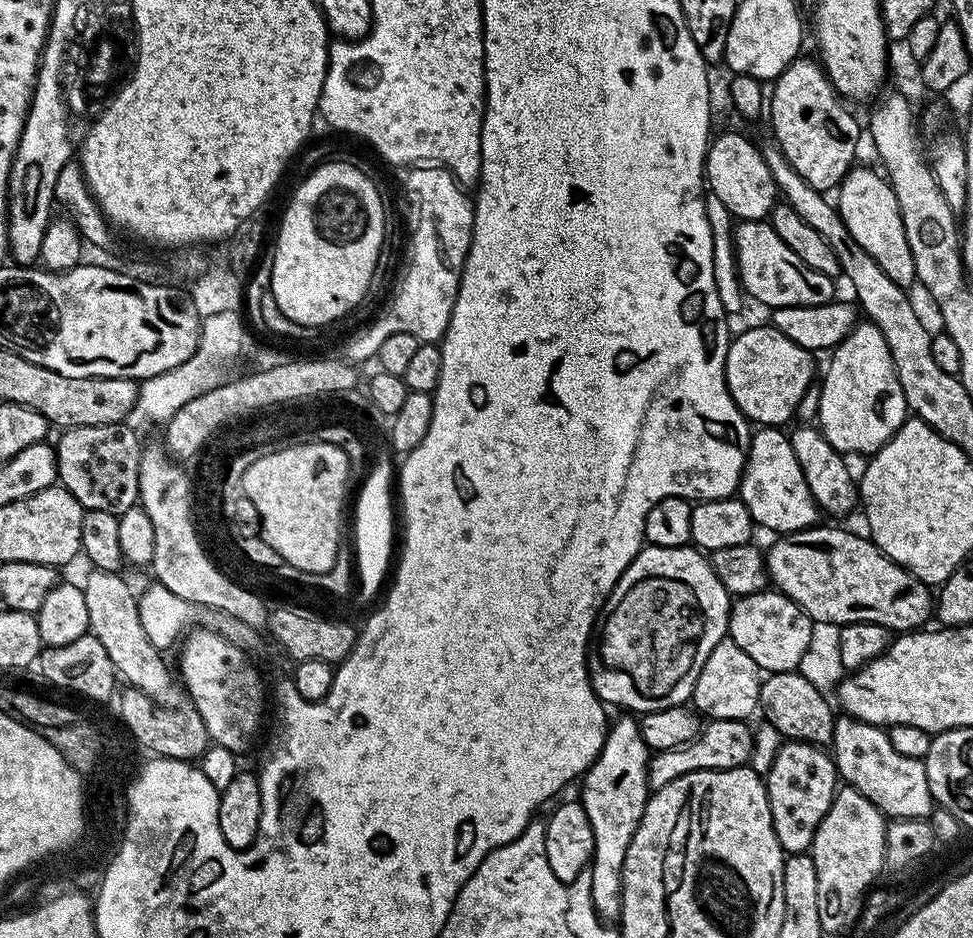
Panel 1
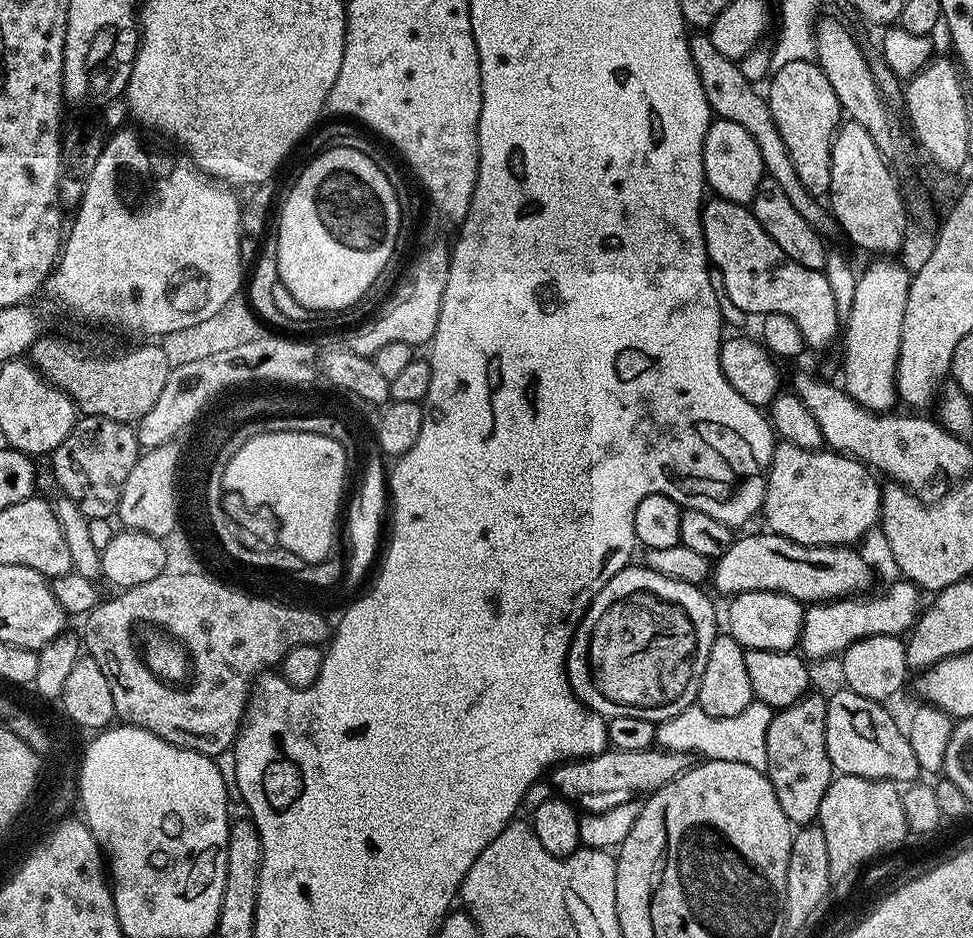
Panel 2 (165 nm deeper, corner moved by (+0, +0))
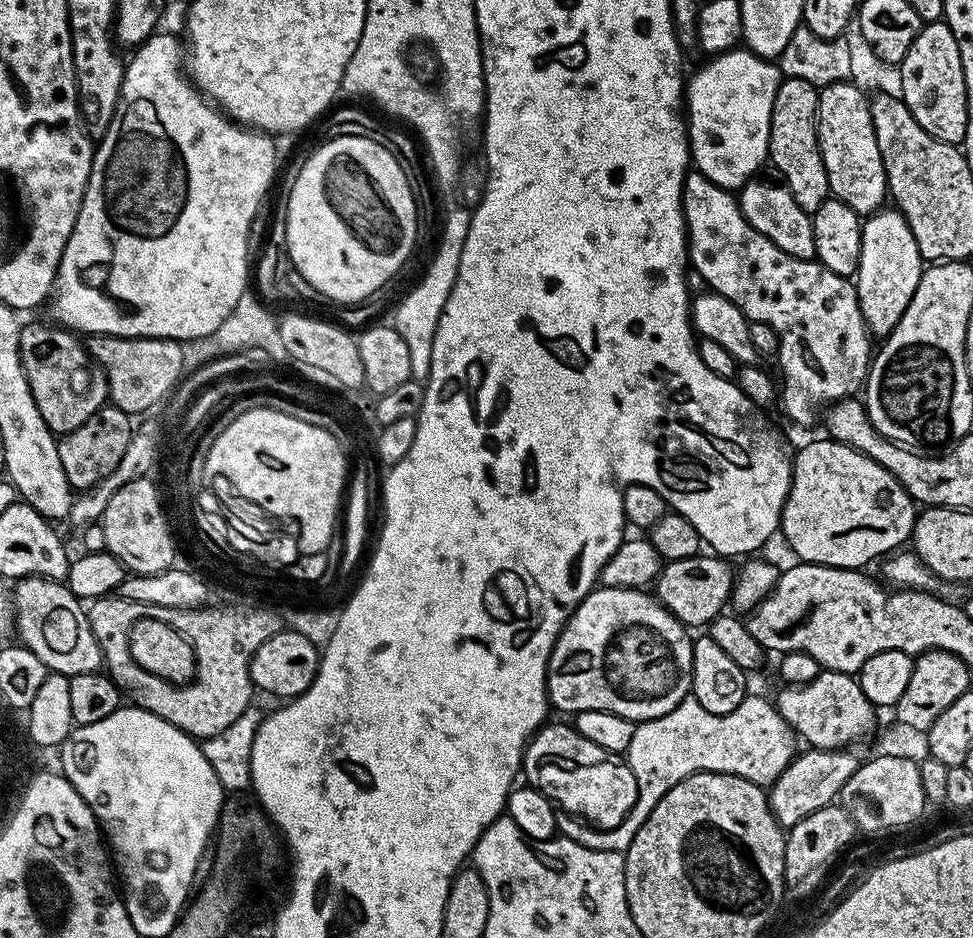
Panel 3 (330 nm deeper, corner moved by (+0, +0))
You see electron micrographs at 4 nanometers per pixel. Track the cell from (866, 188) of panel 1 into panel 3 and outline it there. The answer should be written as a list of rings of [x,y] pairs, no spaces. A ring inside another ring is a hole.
[[[847,80],[821,87],[819,93],[816,133],[820,139],[822,162],[826,166],[829,193],[835,199],[846,202],[846,206],[855,212],[871,214],[880,211],[888,196],[888,179],[882,166],[882,154],[878,154],[878,138],[874,138],[874,126],[868,109],[869,97],[858,85]]]

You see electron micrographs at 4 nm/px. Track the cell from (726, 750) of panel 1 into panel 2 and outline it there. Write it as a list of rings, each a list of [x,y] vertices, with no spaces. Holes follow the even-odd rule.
[[[653,746],[646,750],[605,750],[596,756],[586,756],[583,760],[565,762],[551,769],[552,784],[564,798],[572,796],[612,796],[615,792],[624,794],[651,794],[662,786],[678,778],[690,767],[687,752],[665,752]]]

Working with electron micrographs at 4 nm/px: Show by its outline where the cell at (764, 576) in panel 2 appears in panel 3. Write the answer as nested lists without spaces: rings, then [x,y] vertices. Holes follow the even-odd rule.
[[[701,554],[667,561],[656,578],[654,595],[661,606],[670,614],[674,614],[674,618],[678,618],[681,624],[692,630],[700,627],[703,629],[712,623],[714,617],[721,615],[729,603],[734,568],[728,564],[731,563],[727,559],[715,554]]]

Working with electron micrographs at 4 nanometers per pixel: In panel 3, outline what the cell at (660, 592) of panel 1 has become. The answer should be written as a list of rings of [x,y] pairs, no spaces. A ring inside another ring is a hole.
[[[597,587],[588,593],[588,597],[572,611],[572,617],[564,624],[564,629],[560,631],[560,637],[556,640],[556,645],[552,648],[552,653],[548,659],[548,702],[553,709],[560,712],[585,712],[586,710],[602,710],[603,712],[613,712],[622,718],[639,722],[641,720],[653,720],[662,718],[662,714],[670,714],[674,706],[678,706],[690,695],[692,691],[692,641],[689,629],[681,624],[674,614],[670,614],[661,606],[655,595],[638,588],[605,588]]]

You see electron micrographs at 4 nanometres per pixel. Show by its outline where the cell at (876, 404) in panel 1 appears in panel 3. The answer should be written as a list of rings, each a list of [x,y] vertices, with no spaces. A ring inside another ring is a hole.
[[[881,207],[863,221],[862,254],[854,283],[862,318],[873,337],[888,336],[898,326],[902,314],[906,314],[906,306],[910,306],[910,298],[914,298],[914,290],[918,290],[925,267],[926,261],[918,250],[918,242],[914,242],[914,234],[910,234],[906,218],[895,207]]]

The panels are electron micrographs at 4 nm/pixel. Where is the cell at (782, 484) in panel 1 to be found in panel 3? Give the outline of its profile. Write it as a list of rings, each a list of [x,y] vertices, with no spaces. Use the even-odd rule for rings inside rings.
[[[831,438],[812,440],[792,458],[792,481],[784,509],[780,515],[779,531],[792,547],[797,561],[825,564],[831,568],[863,569],[871,560],[879,561],[895,553],[909,539],[916,524],[918,505],[902,485],[874,458],[866,458],[858,450]]]

